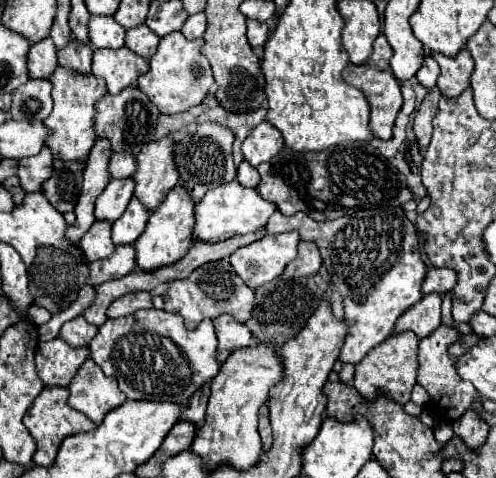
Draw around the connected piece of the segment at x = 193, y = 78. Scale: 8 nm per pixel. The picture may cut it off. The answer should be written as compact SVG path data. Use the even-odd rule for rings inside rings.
M180 31L160 39L158 51L154 57L150 57L150 71L138 79L138 89L146 93L146 97L158 107L160 113L182 113L206 99L208 91L214 85L214 77L206 55L202 55L202 45L202 39L188 41Z

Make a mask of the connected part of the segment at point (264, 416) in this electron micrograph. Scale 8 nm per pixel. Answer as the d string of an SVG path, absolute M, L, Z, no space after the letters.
M264 405L260 409L258 431L260 431L260 437L262 437L262 449L268 451L272 447L272 429L270 429L270 419L268 419L268 405Z

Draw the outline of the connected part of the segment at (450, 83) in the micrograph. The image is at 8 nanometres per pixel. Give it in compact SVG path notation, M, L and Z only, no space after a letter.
M464 47L454 57L446 57L442 53L430 53L430 55L438 61L438 65L442 69L442 73L438 77L438 89L442 91L442 95L458 97L470 85L470 75L474 71L470 51Z

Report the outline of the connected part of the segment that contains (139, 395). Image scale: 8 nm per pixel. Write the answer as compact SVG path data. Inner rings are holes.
M144 309L128 317L108 319L88 347L94 363L100 365L106 375L116 377L120 391L128 399L186 403L220 371L220 363L224 363L232 351L250 345L250 329L244 323L234 321L230 315L216 317L214 325L210 319L204 319L194 331L188 331L180 315L166 313L162 309Z

